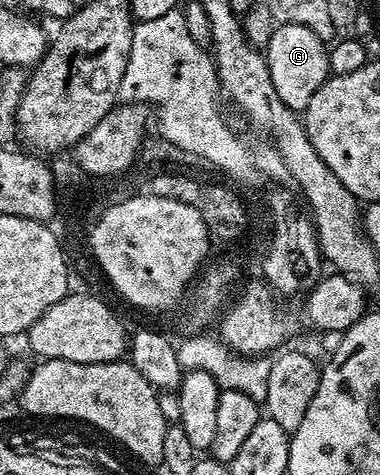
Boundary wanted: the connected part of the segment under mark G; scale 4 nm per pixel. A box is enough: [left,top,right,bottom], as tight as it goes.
[266,23,330,113]

